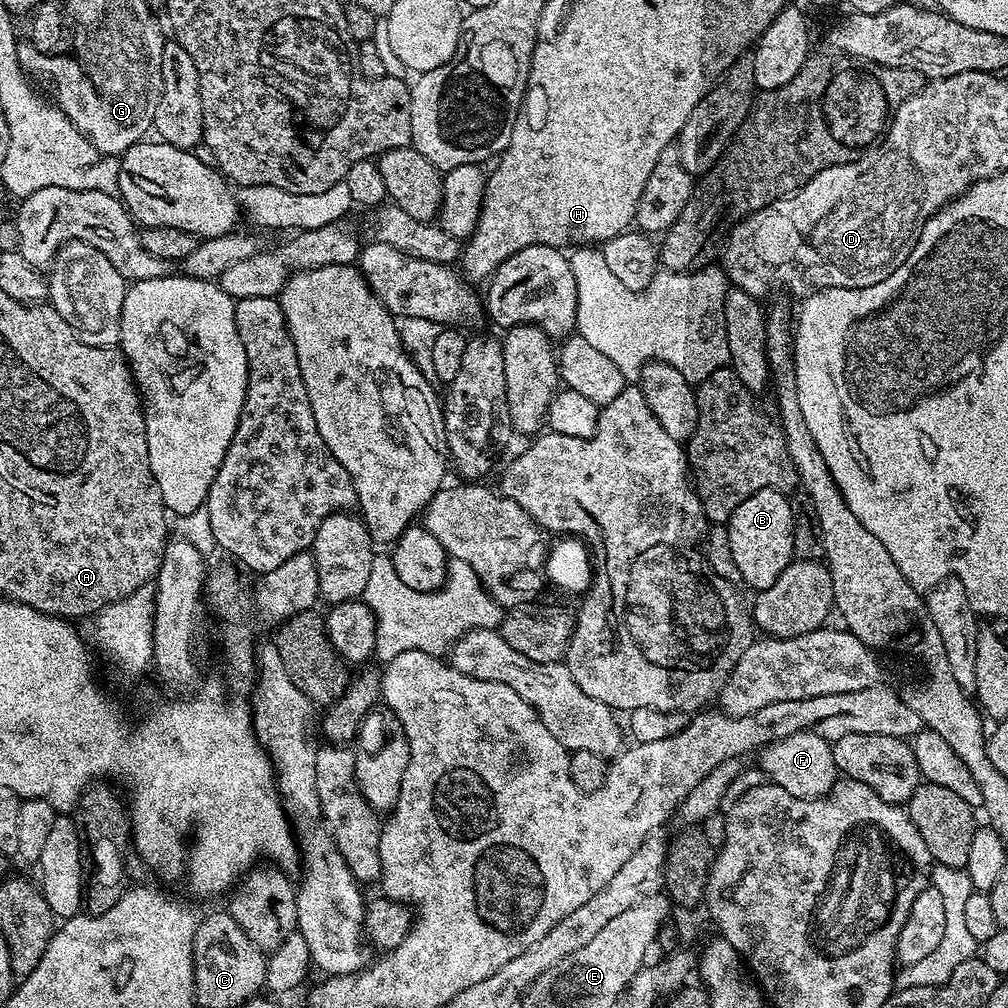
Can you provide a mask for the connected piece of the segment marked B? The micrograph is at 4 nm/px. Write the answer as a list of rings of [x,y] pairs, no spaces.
[[[763,488],[750,494],[746,502],[736,507],[734,514],[726,521],[726,527],[738,574],[742,574],[744,584],[753,590],[772,586],[794,559],[794,518],[790,514],[790,502],[785,493]]]

